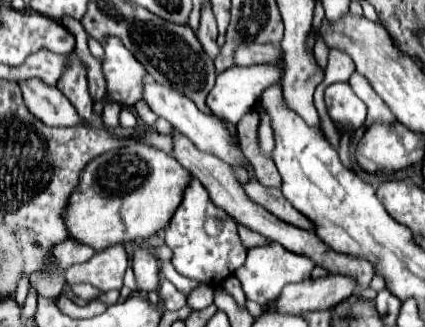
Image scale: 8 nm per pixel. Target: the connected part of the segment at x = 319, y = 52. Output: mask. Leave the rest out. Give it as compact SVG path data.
M320 31L316 34L316 43L314 46L314 55L316 58L316 61L321 67L322 70L325 70L327 66L327 60L328 60L328 48L326 47L325 43L322 40L322 37L320 35Z

